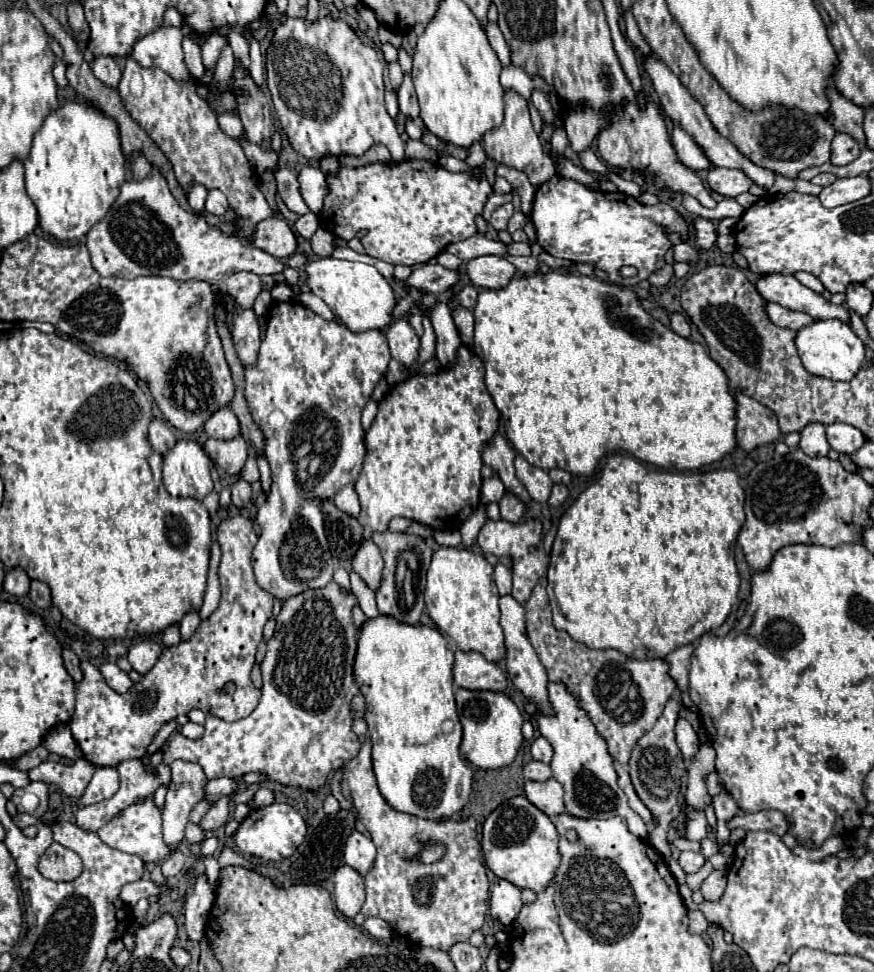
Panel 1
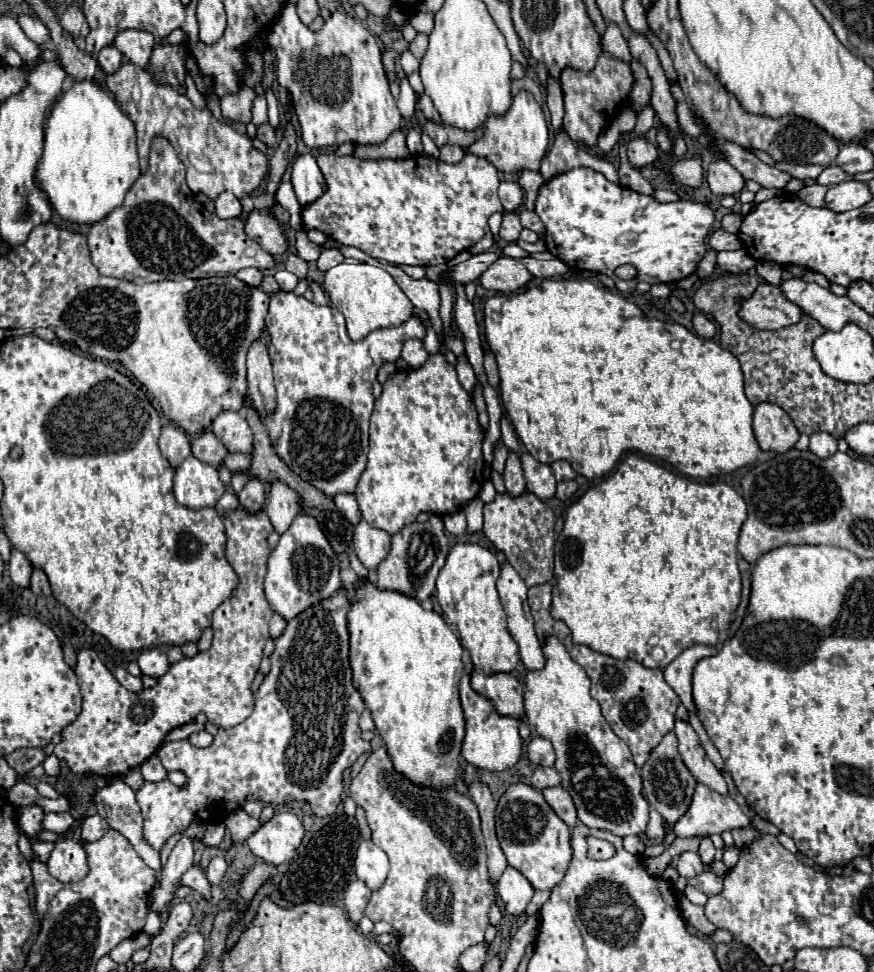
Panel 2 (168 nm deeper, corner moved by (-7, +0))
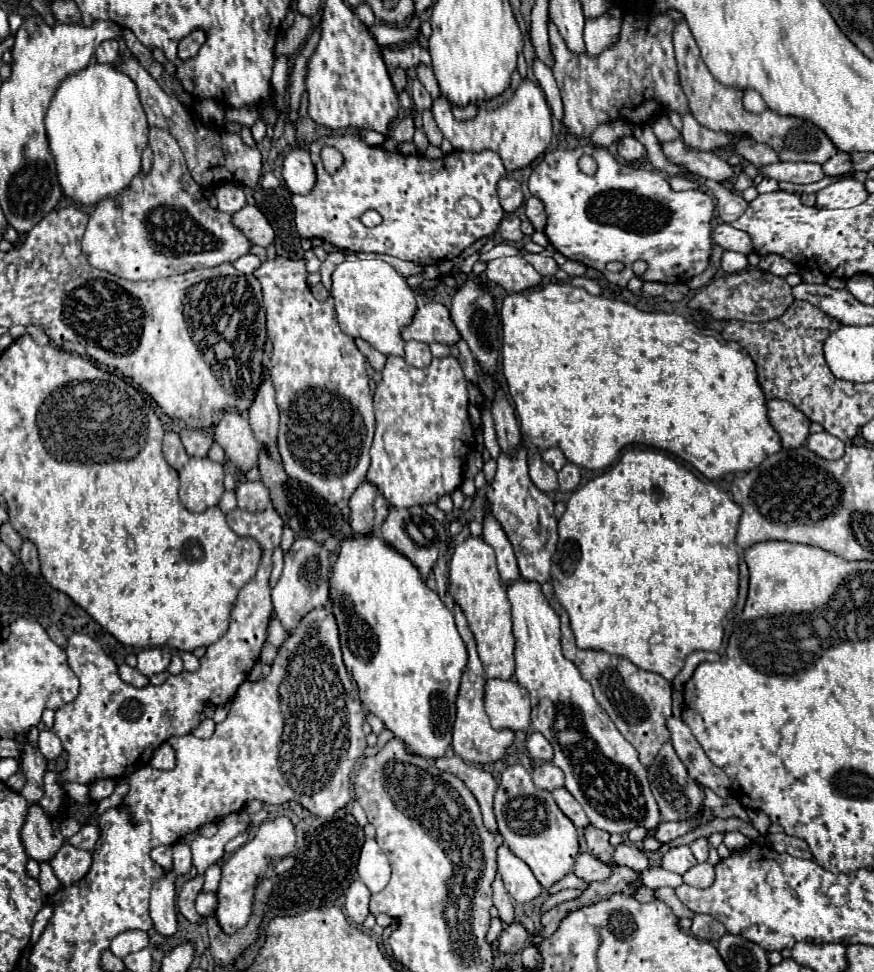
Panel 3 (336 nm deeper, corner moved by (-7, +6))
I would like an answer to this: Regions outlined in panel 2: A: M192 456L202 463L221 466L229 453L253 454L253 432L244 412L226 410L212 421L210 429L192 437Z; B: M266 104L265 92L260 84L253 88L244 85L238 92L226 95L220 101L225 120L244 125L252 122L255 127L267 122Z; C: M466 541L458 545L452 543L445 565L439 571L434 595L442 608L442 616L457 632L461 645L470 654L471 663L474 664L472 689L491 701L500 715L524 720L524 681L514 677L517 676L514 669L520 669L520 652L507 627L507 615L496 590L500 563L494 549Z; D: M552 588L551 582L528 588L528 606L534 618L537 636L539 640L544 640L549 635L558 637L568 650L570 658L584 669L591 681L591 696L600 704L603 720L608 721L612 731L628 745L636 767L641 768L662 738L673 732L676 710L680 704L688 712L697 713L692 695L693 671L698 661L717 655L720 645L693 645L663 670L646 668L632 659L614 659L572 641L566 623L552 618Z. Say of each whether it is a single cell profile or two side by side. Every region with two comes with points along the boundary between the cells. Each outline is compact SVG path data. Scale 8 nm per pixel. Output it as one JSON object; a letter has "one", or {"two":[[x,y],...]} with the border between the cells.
{"A":{"two":[[210,428],[211,432],[229,452]]},"B":{"two":[[253,88],[255,96],[251,107],[252,121]]},"C":{"two":[[474,670],[485,674],[515,673]]},"D":{"two":[[663,670],[663,679],[681,703]]}}

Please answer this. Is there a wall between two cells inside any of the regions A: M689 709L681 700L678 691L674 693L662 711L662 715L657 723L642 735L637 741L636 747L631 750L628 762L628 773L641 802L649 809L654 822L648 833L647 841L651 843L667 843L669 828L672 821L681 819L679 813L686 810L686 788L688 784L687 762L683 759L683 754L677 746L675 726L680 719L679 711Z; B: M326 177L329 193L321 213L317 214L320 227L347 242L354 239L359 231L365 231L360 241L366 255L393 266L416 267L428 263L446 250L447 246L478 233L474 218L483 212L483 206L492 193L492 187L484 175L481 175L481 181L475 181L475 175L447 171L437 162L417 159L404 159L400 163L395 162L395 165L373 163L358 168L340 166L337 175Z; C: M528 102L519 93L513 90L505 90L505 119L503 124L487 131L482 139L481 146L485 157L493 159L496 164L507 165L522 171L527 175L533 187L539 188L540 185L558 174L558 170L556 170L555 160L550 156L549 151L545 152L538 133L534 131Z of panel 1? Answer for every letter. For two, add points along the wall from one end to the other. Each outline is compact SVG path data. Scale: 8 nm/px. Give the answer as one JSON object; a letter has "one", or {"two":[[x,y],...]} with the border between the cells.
{"A":"one","B":"one","C":"one"}

